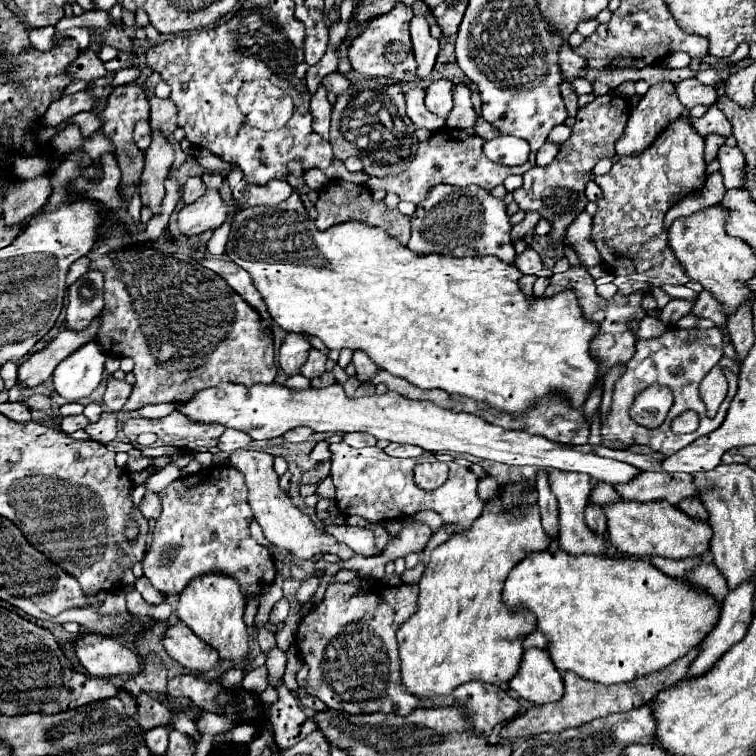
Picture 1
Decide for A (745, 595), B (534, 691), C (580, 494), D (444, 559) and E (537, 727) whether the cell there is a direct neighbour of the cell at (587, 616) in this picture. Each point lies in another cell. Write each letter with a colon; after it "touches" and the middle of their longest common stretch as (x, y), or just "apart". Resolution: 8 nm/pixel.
A: touches (714, 624)
B: touches (553, 662)
C: touches (580, 553)
D: touches (505, 580)
E: touches (632, 679)

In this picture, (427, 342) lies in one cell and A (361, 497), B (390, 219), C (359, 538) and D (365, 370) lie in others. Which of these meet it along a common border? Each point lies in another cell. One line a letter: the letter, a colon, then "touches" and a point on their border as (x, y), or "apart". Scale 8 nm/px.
A: apart
B: touches (363, 223)
C: apart
D: touches (369, 356)

